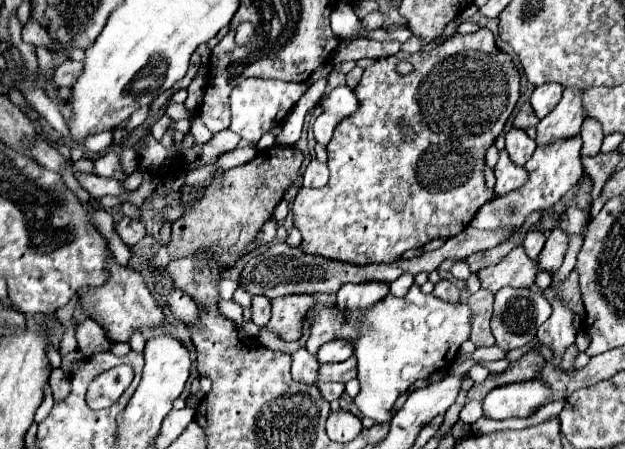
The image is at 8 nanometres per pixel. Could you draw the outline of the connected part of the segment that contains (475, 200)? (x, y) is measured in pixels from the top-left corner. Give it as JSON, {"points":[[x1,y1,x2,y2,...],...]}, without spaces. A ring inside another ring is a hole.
{"points":[[480,28,474,34,454,34,452,38,448,38,442,46,430,50,430,52,416,52,408,56,408,62,414,66,414,70,406,76,398,74,396,70,396,62,406,60,404,52,398,52,394,56,388,58,380,58,376,60,374,66,366,68,362,74,360,84,356,86,354,94,358,98,358,110,356,114,348,116,344,122,340,122,334,130,334,138,328,144,328,168,330,168,330,182,324,188,300,188,300,192,294,198,292,204,292,212,294,212,294,226,300,230,302,234,302,244,300,248,312,256,324,256,324,258,332,258,332,260,344,260,350,264,372,264,372,262,394,262,398,260,406,250,410,248,422,248,428,240,434,238,452,238,456,234,460,234,470,220,474,218,474,214,490,200,498,198,494,190,488,190,484,184,484,154,488,150,488,146,494,144,494,140,498,138,498,134,504,130,506,120,510,118,510,114,514,112,518,98,520,98,520,74,518,68,514,66,512,58,502,52,496,42,494,42,494,34,486,28]]}

